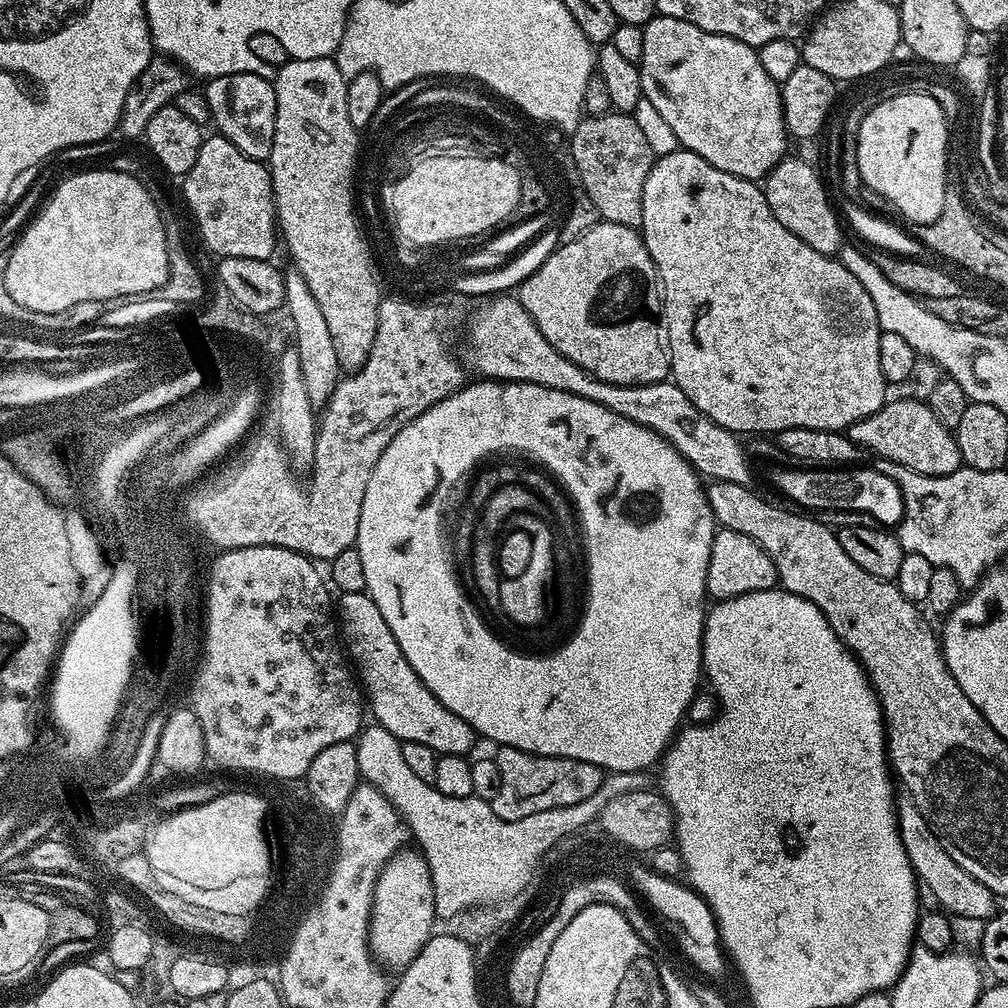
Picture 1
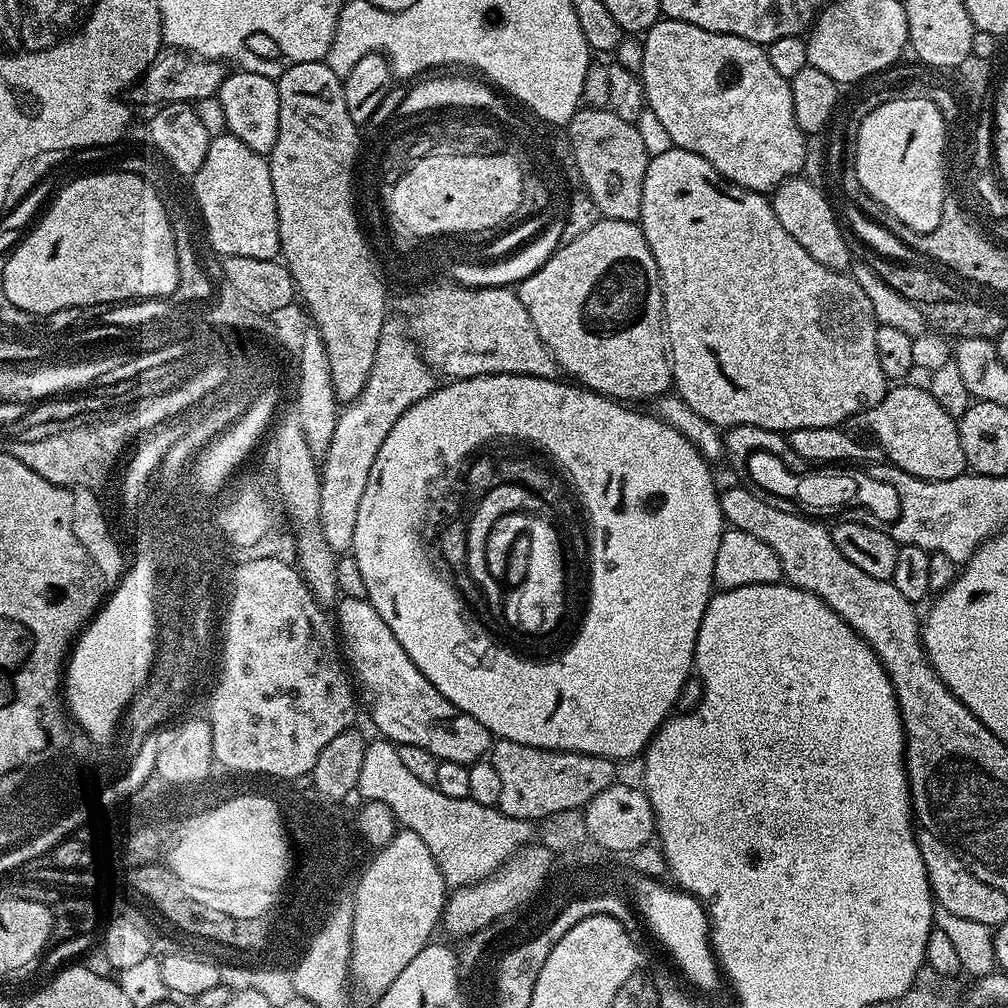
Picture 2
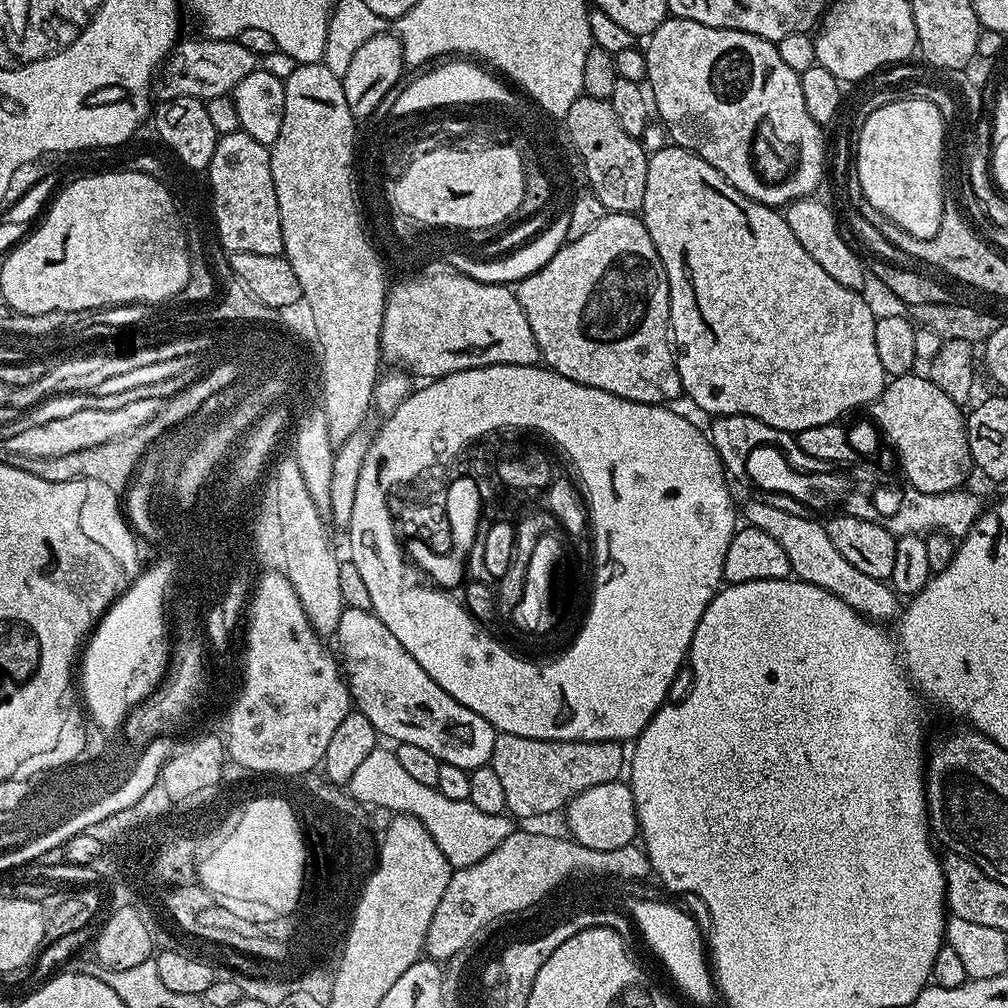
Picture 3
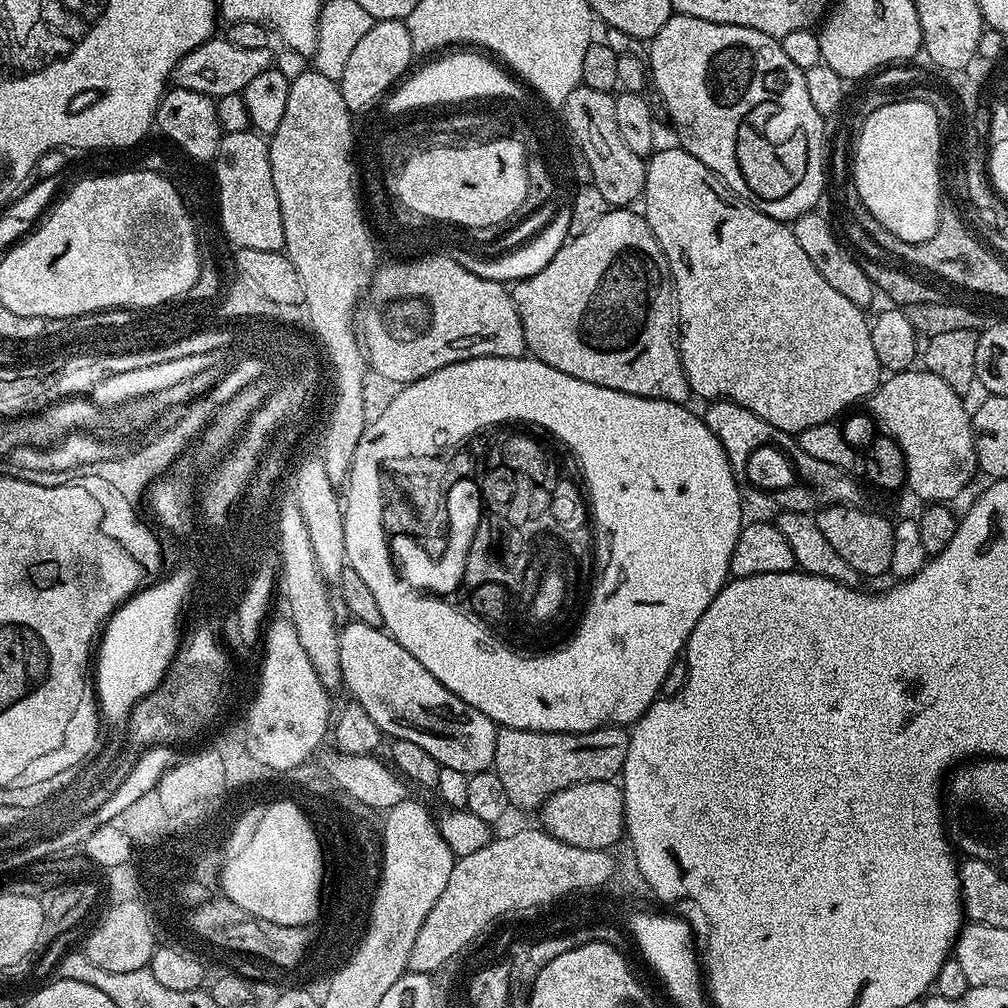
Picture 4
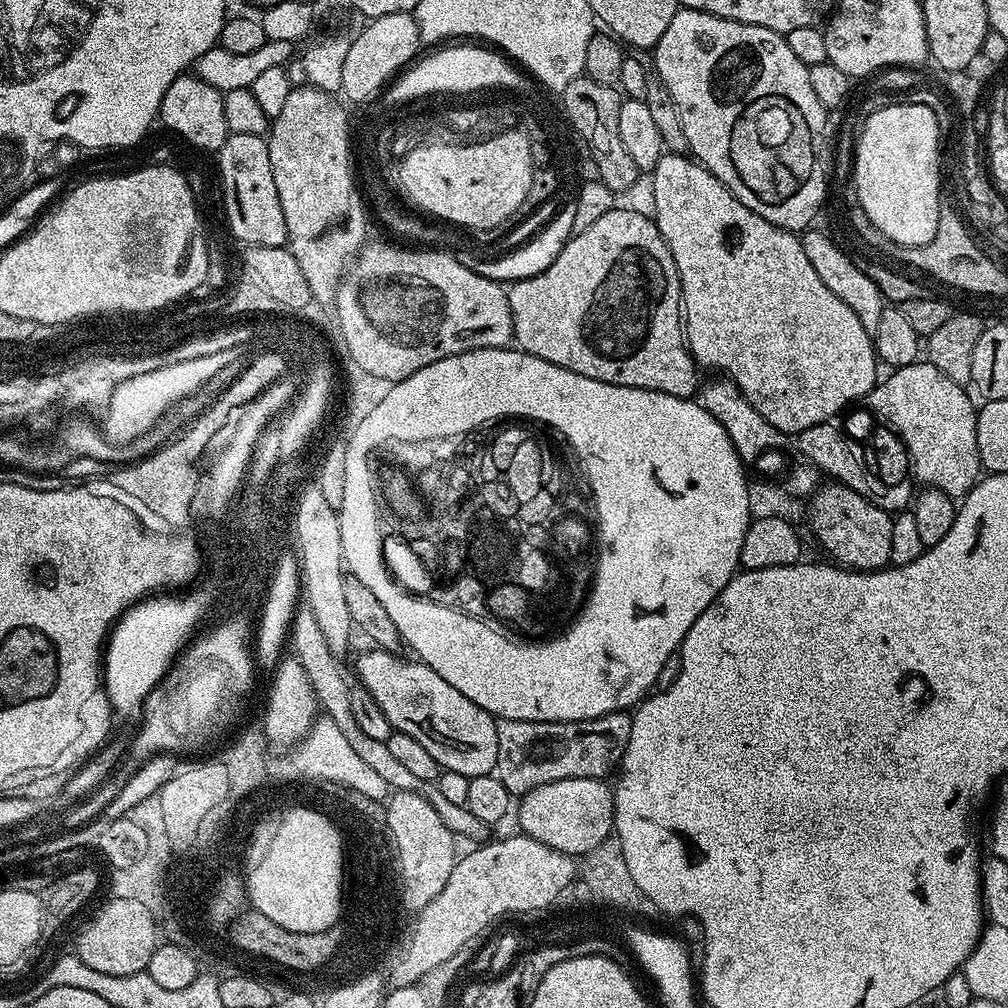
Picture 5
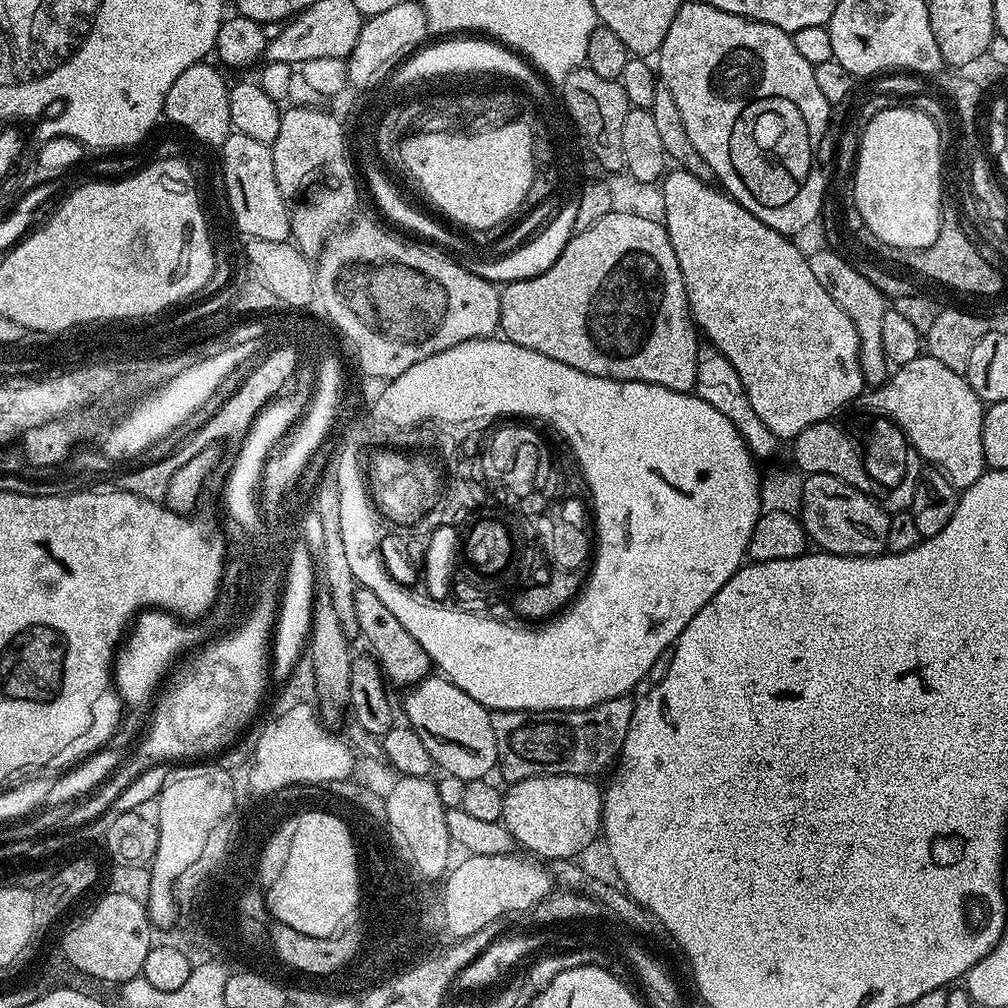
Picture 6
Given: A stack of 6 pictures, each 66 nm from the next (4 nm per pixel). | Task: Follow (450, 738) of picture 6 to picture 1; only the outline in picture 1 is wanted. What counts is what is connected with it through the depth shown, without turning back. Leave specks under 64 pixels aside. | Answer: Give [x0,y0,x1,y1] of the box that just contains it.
[336,592,476,755]

